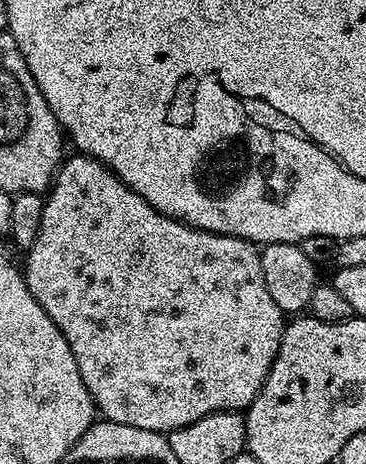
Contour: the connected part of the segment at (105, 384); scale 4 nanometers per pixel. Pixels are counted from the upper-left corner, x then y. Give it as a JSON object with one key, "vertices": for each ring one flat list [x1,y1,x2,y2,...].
{"vertices":[[72,154,60,165,51,183,44,201,38,238,34,238,34,246,27,249,26,256,28,265,23,265,22,275,30,294,34,294,34,302,38,302,38,306,50,314,58,330,62,330,66,342,70,342,74,362,78,362,78,370,82,374,82,382,86,382,86,390,90,390,97,413,103,419,126,426,138,426,138,430,167,434,182,426,190,426,190,422,198,422,198,418,206,418,215,412,247,410,262,390,284,337,286,314,278,302,270,298,270,290,266,290,266,278,262,278,260,248,249,240,203,232,183,224,181,220,175,220,173,216,164,216,154,210,146,198,127,188,102,161,92,156]]}

